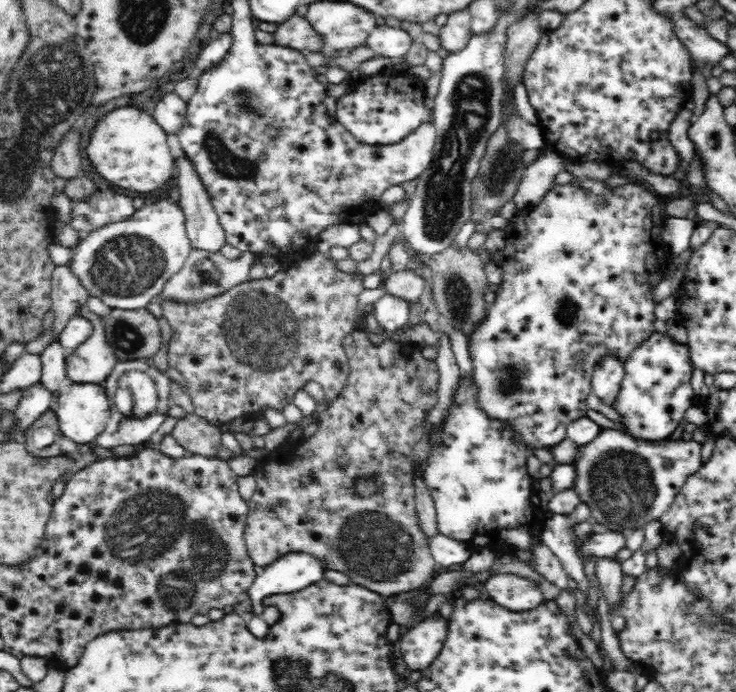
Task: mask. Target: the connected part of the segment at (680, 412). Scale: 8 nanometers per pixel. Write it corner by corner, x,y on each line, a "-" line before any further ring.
654,331
624,361
625,378
609,414
635,439
668,439
695,399
690,385
694,367
687,345

